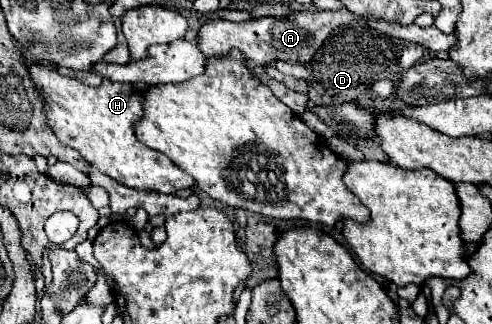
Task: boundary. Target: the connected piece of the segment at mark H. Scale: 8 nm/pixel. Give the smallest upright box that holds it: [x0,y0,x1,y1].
[25,61,195,193]

